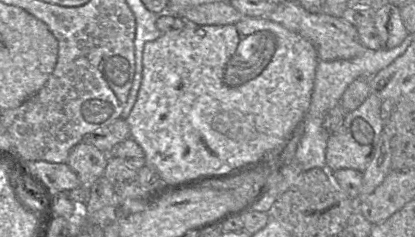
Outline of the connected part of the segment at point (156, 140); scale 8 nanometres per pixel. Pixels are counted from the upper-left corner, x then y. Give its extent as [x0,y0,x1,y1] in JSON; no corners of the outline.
[126,17,318,189]

